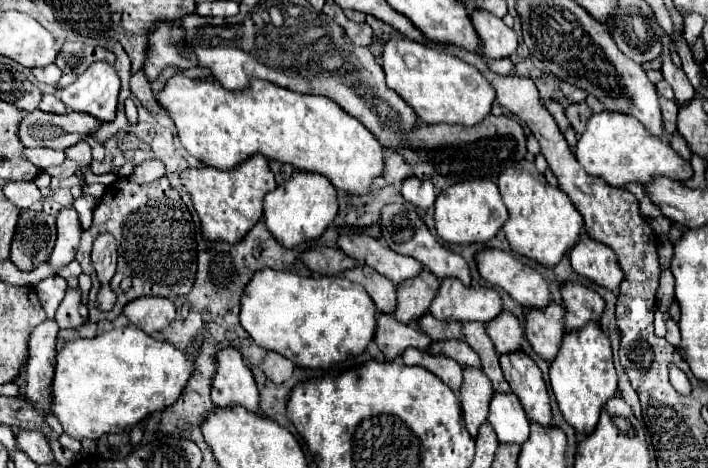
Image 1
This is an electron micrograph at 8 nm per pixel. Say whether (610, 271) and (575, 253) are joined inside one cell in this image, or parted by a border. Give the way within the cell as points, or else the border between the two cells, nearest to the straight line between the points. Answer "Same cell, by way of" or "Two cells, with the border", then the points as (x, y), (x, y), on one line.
Same cell, by way of (599, 258)

